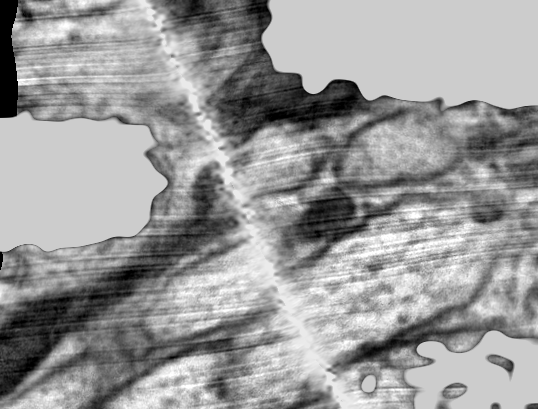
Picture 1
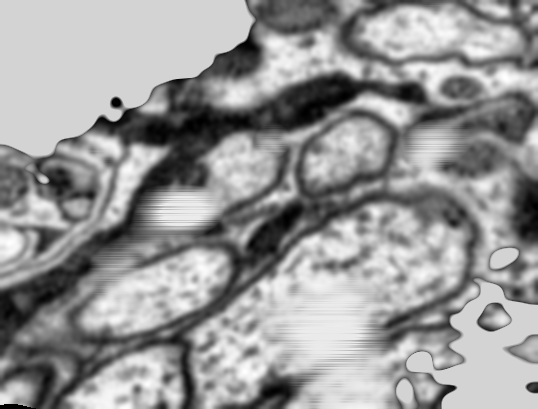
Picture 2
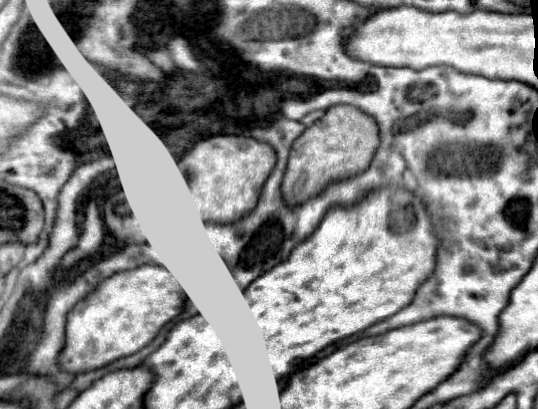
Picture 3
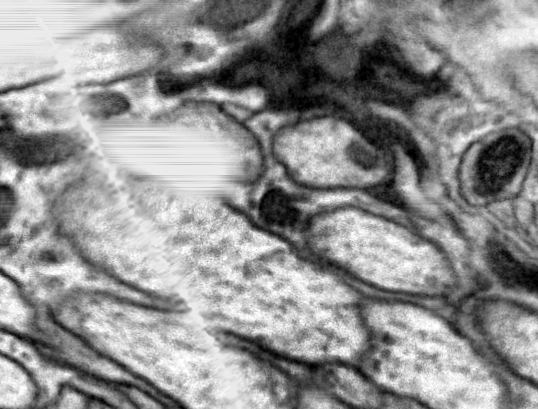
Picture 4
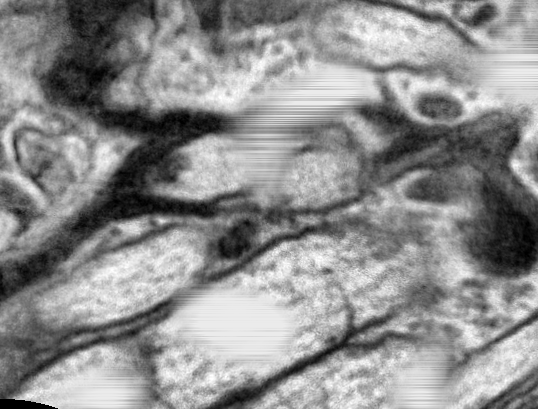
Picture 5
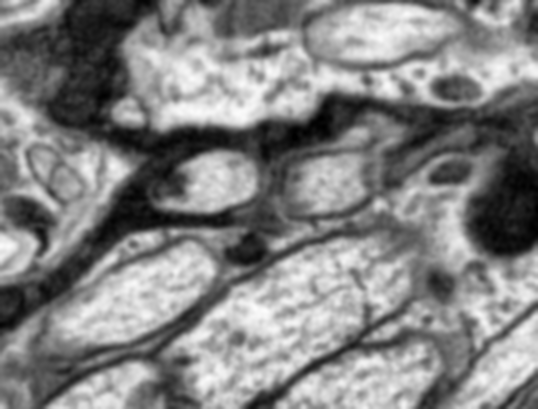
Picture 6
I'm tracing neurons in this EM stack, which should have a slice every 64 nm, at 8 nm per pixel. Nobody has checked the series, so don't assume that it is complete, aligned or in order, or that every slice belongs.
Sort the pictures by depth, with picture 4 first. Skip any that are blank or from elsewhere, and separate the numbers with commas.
4, 3, 1, 2, 5, 6

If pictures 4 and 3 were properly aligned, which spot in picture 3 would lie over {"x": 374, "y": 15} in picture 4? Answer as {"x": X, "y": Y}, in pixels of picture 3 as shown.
{"x": 142, "y": 68}

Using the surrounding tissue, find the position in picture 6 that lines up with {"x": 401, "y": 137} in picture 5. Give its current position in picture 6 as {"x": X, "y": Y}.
{"x": 426, "y": 124}

